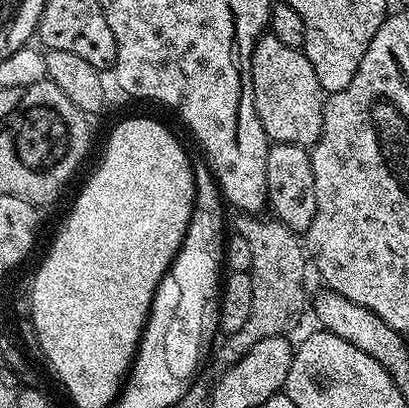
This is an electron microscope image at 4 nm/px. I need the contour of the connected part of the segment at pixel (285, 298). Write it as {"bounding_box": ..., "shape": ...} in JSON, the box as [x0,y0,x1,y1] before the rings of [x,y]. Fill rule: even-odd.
{"bounding_box":[216,213,306,368],"shape":[[[244,213],[234,228],[235,234],[243,237],[250,244],[252,258],[252,284],[254,298],[250,317],[238,329],[238,333],[227,336],[220,348],[217,346],[216,359],[221,368],[230,367],[243,355],[250,353],[258,341],[266,337],[287,336],[288,330],[304,315],[304,263],[306,267],[306,247],[301,236],[291,231],[281,219],[267,217],[260,219],[259,214]]]}

